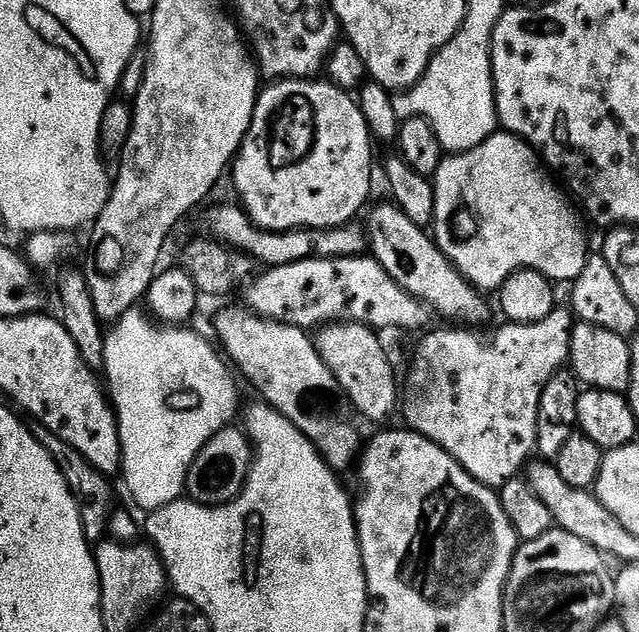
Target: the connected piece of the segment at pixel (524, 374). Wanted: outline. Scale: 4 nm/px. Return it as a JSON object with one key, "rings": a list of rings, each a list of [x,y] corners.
{"rings":[[[555,308],[538,322],[505,324],[494,338],[472,334],[469,328],[430,329],[417,346],[417,355],[409,370],[409,383],[403,386],[404,425],[439,444],[439,448],[447,451],[472,478],[484,486],[499,488],[504,482],[518,477],[537,448],[539,396],[543,396],[543,388],[547,388],[549,381],[569,361],[574,325],[572,309]]]}

